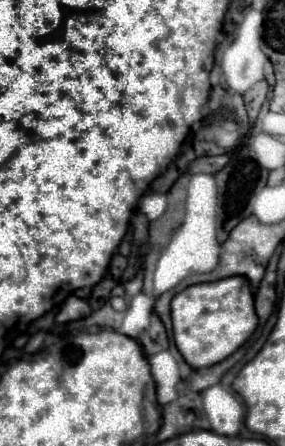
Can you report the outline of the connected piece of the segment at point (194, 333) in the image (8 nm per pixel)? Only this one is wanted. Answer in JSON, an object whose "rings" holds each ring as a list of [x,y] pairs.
{"rings":[[[224,277],[222,281],[186,287],[172,299],[174,343],[194,369],[210,367],[232,355],[258,327],[254,295],[246,277]]]}

